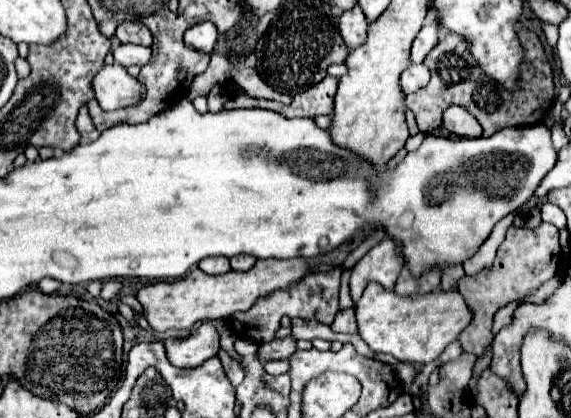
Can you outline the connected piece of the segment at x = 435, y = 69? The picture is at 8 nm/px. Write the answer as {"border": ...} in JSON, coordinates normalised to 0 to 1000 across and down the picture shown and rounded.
{"border":[[[911,67],[907,96],[918,110],[918,139],[914,139],[914,158],[911,158],[911,196],[900,220],[886,220],[886,211],[879,211],[879,201],[872,201],[865,191],[851,191],[851,182],[844,182],[844,167],[830,153],[830,134],[823,134],[820,96],[795,77],[781,77],[771,91],[771,100],[750,124],[750,134],[743,144],[743,153],[757,172],[757,191],[750,196],[750,206],[711,230],[711,249],[725,268],[736,316],[750,321],[750,316],[771,306],[774,268],[792,249],[816,258],[841,292],[851,330],[879,306],[890,306],[890,301],[946,297],[956,282],[956,273],[963,268],[967,244],[970,244],[967,163],[956,144],[946,96],[935,77]]]}

